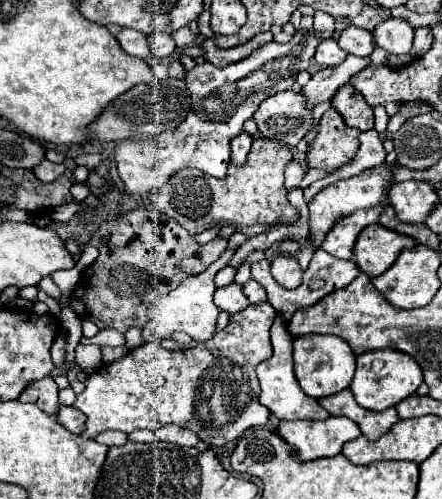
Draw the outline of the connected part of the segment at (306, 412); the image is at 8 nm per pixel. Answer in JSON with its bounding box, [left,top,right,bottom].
[257,315,329,421]

